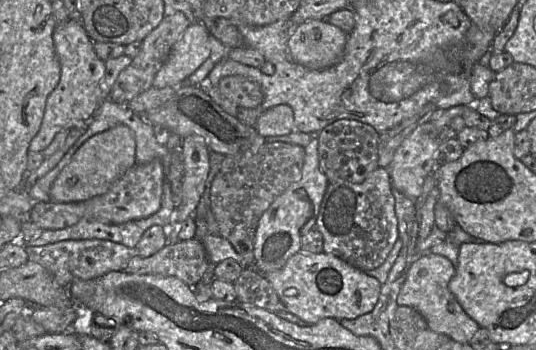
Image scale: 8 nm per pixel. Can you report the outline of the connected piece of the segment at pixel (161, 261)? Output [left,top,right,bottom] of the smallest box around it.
[125,237,210,286]

